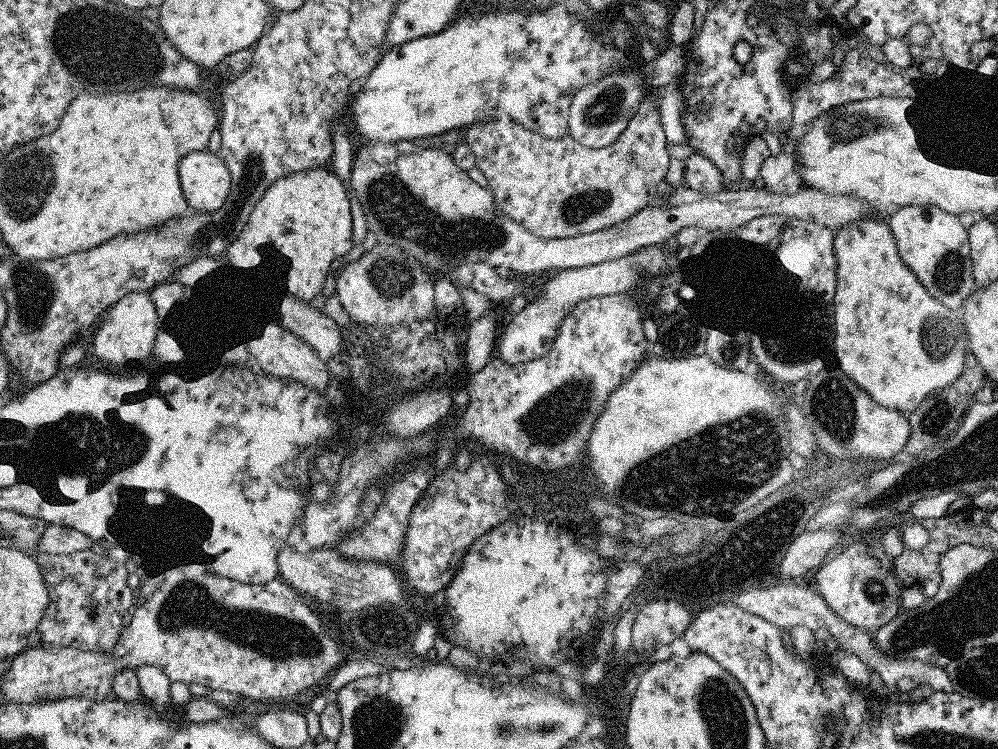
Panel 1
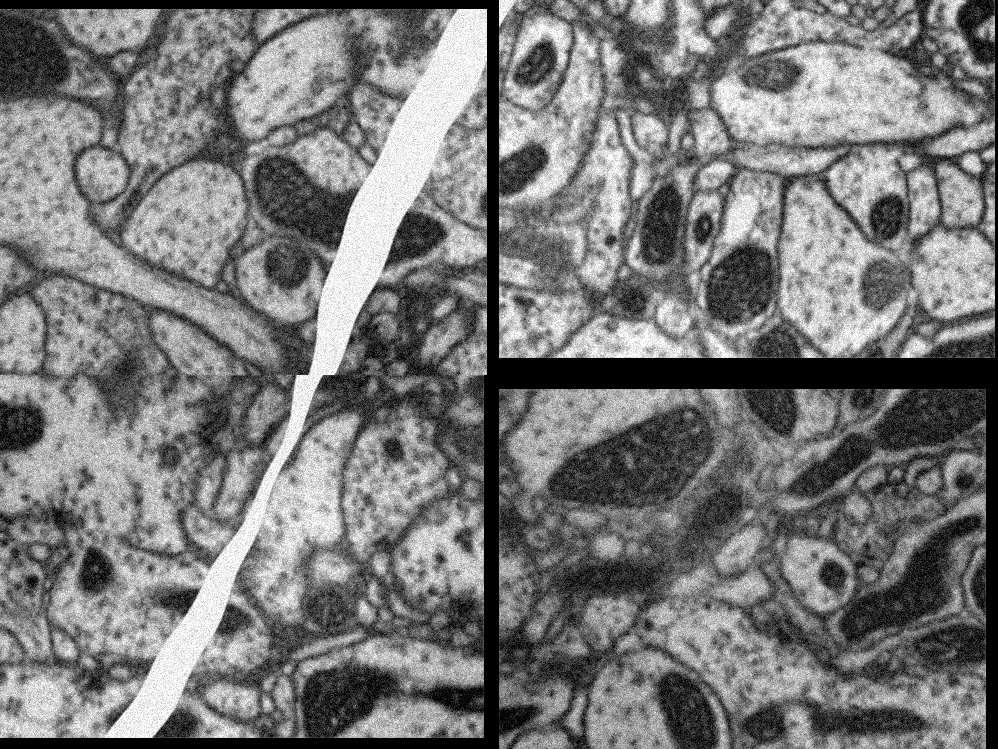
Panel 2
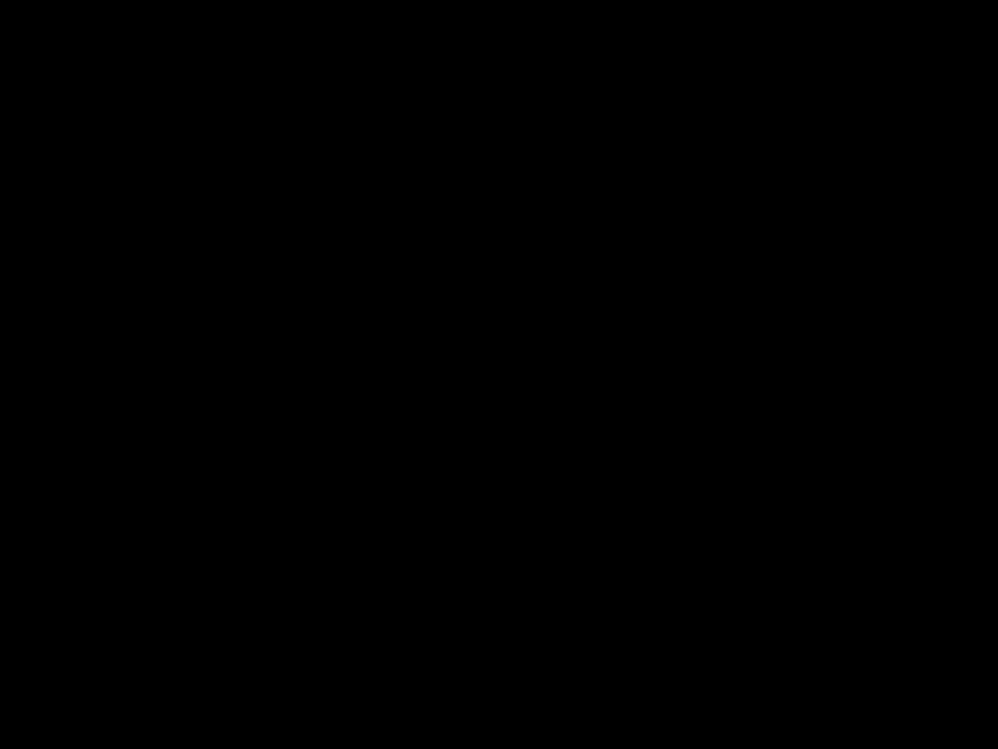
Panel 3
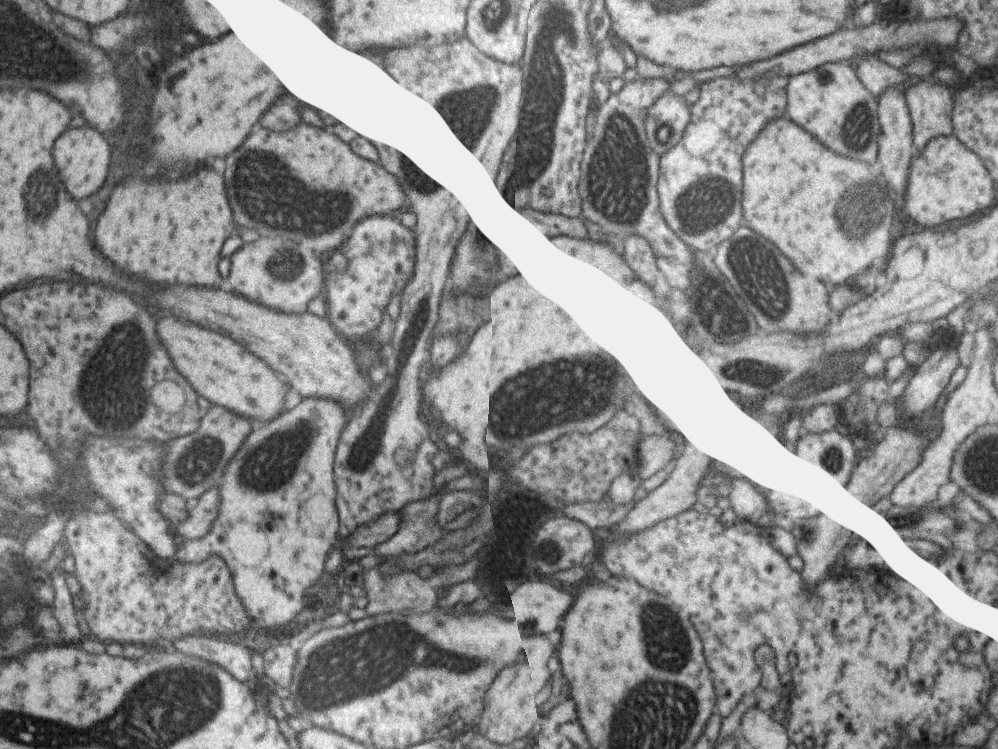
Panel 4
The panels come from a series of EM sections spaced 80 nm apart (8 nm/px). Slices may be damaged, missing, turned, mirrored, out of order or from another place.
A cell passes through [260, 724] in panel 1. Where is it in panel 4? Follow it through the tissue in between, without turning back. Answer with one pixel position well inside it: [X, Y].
[238, 660]

